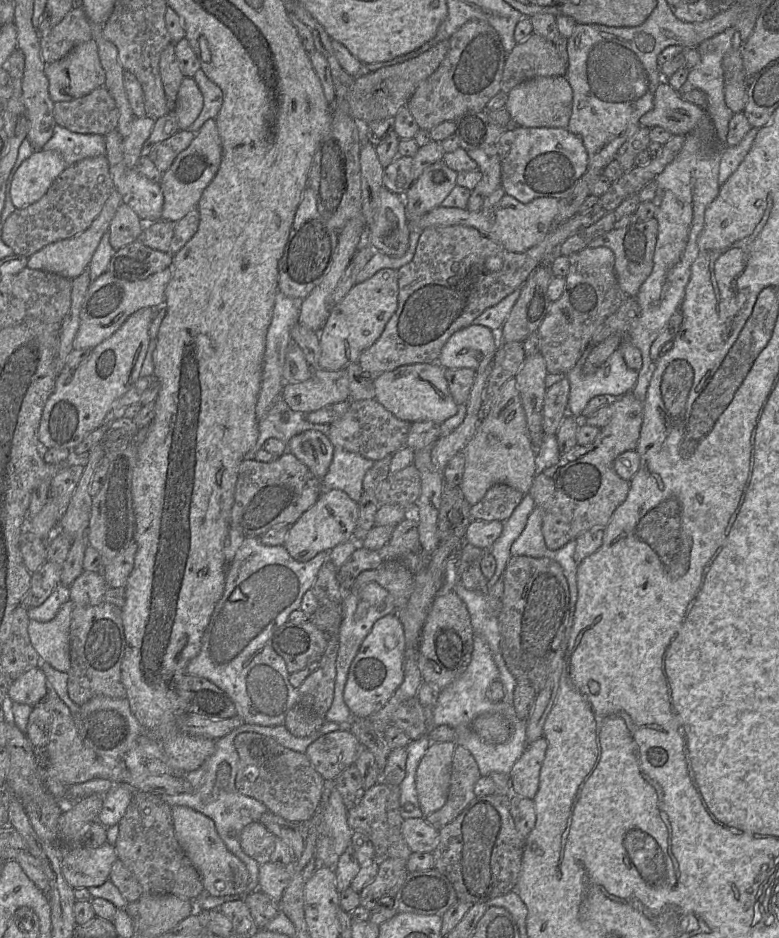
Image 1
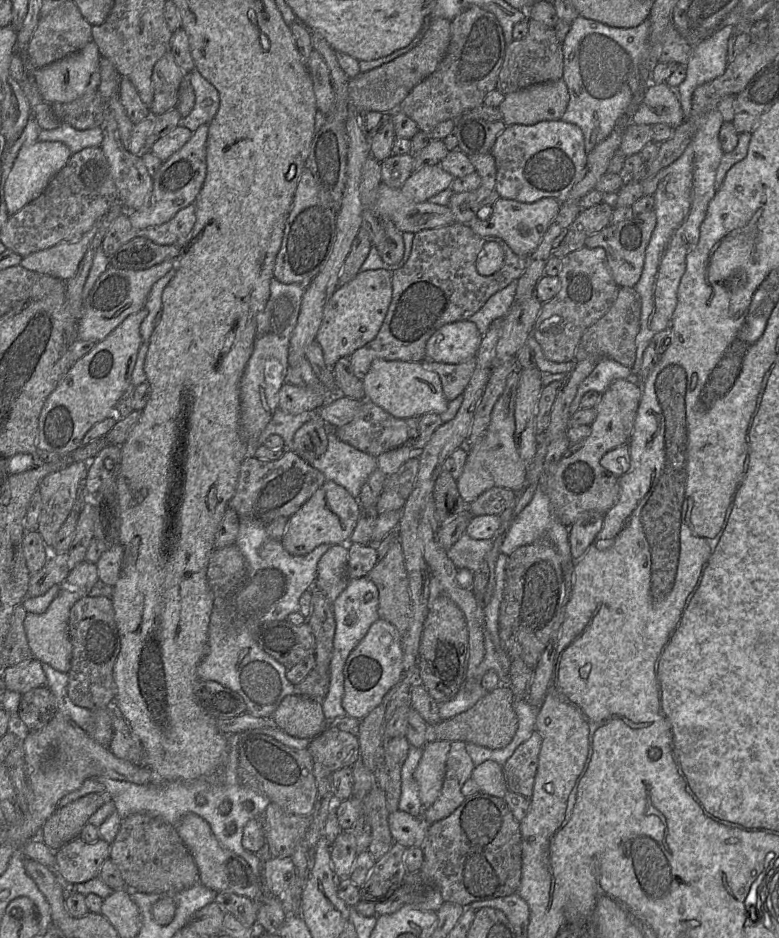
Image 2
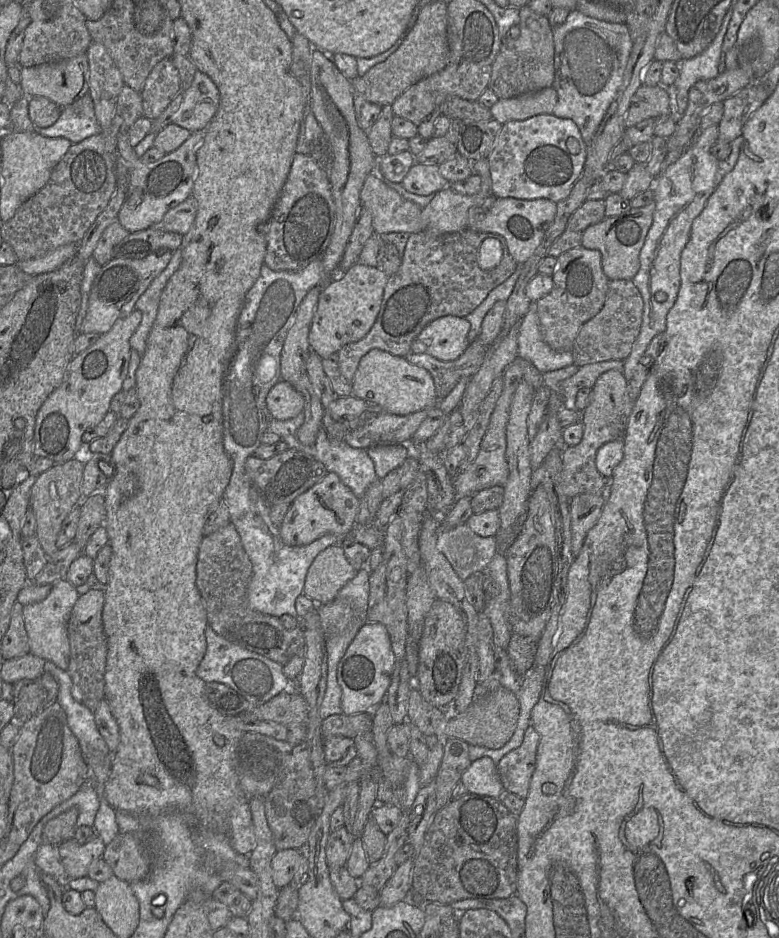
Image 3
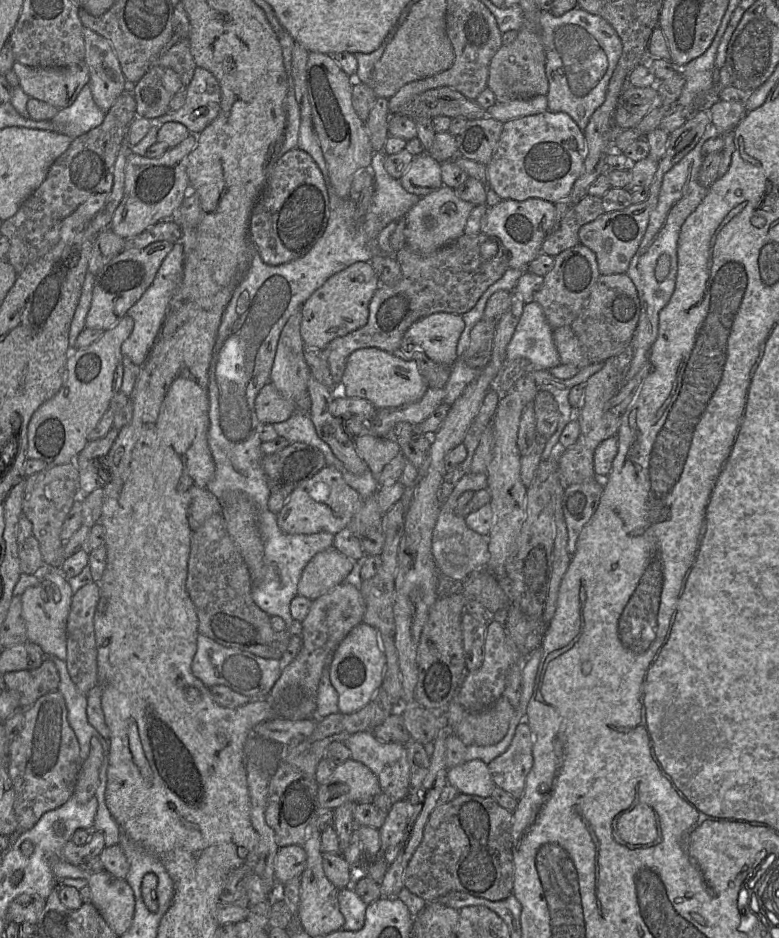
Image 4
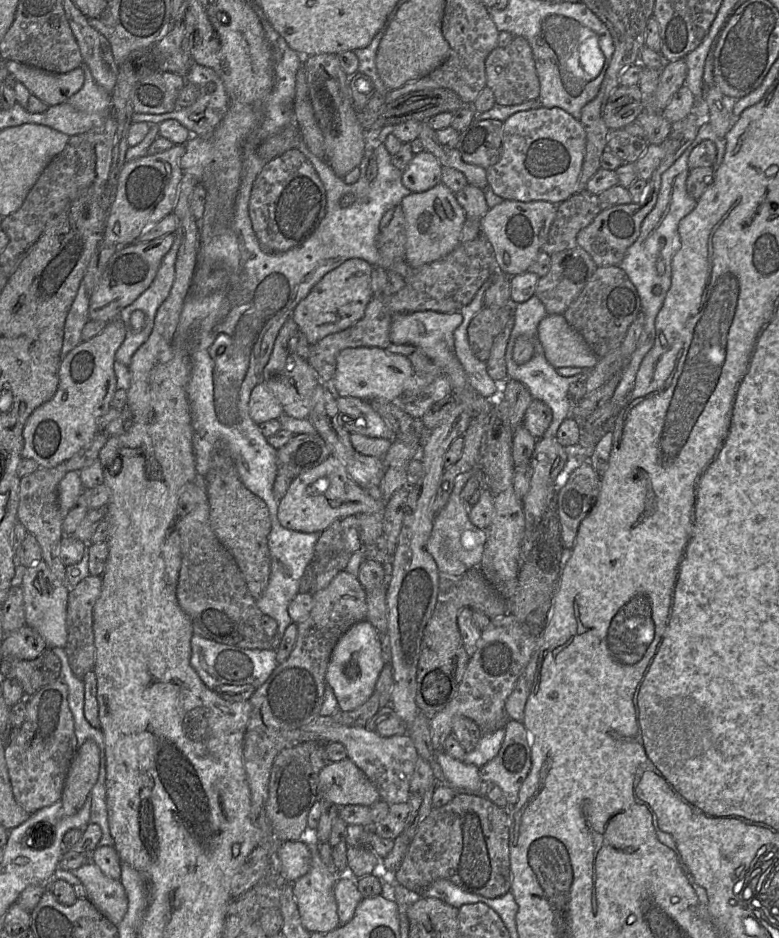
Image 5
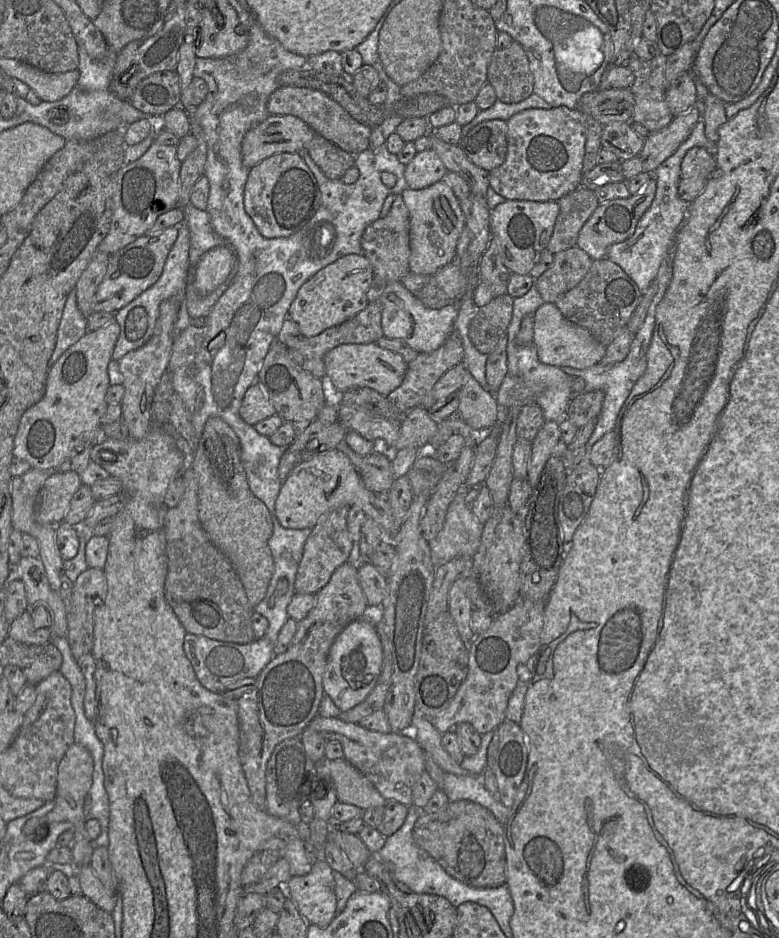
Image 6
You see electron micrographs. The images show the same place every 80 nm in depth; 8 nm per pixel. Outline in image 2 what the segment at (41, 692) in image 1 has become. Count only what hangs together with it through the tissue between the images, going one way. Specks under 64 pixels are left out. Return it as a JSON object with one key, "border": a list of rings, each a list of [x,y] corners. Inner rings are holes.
{"border":[[[36,658],[4,668],[1,677],[8,690],[21,695],[34,688],[47,685],[41,662]]]}

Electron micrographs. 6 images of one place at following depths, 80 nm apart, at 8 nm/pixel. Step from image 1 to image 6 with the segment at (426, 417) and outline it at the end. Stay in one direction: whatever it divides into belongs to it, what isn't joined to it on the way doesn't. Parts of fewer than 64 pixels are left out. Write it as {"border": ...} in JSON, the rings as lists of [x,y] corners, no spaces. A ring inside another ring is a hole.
{"border":[[[376,343],[339,345],[325,354],[324,364],[325,382],[335,397],[360,387],[370,388],[386,397],[400,386],[408,368],[400,354],[382,349]]]}

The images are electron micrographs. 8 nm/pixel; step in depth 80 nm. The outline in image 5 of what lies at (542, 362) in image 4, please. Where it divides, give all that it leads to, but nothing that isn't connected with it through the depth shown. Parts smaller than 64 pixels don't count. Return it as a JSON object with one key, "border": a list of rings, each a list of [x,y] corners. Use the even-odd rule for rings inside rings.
{"border":[[[535,294],[525,302],[514,304],[514,325],[506,347],[505,358],[508,348],[511,348],[513,357],[514,344],[520,335],[526,335],[532,340],[534,352],[543,353],[543,347],[538,340],[538,325],[546,315],[543,303]]]}

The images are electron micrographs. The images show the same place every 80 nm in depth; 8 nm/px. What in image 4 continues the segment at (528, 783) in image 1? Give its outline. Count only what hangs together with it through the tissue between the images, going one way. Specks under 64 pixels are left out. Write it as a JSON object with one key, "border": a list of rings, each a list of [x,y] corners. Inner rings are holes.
{"border":[[[521,722],[507,750],[487,764],[495,786],[516,800],[523,795],[526,777],[533,765],[533,734],[529,725]]]}

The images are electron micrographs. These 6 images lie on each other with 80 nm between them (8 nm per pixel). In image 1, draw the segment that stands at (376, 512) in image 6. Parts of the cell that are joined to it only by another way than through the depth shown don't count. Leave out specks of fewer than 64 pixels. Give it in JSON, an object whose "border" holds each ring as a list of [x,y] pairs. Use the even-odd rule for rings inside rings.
{"border":[[[338,489],[322,492],[316,503],[289,527],[283,546],[294,560],[308,562],[318,553],[329,552],[351,540],[358,518],[359,505],[345,492]]]}

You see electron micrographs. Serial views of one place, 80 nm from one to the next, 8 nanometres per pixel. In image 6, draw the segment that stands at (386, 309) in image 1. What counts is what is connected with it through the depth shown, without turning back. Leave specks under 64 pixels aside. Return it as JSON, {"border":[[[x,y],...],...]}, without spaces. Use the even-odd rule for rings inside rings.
{"border":[[[343,256],[319,270],[300,287],[288,310],[288,318],[298,324],[304,337],[317,336],[353,318],[367,307],[367,292],[372,280],[373,269],[366,256]]]}

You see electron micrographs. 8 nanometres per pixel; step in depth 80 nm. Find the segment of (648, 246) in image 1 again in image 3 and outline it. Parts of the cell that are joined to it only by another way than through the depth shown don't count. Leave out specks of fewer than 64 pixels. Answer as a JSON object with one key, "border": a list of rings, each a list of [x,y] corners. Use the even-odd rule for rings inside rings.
{"border":[[[654,201],[643,207],[632,207],[623,215],[605,217],[599,223],[587,227],[583,232],[581,245],[601,253],[602,269],[609,280],[633,280],[639,271],[639,254],[652,225],[654,210]]]}

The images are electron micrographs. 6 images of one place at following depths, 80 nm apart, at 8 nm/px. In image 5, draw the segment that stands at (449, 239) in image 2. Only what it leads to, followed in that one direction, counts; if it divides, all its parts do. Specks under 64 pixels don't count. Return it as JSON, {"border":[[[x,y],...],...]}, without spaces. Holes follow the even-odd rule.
{"border":[[[479,235],[471,241],[460,242],[443,258],[413,268],[404,279],[404,288],[397,293],[390,296],[384,296],[382,292],[374,295],[365,309],[364,316],[354,325],[310,345],[307,362],[314,369],[320,381],[330,386],[336,371],[337,356],[343,349],[358,347],[386,349],[391,343],[390,327],[395,316],[420,311],[458,313],[473,300],[480,287],[497,272],[498,264],[493,248],[485,236]]]}

